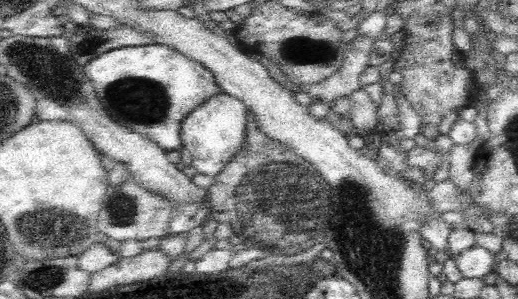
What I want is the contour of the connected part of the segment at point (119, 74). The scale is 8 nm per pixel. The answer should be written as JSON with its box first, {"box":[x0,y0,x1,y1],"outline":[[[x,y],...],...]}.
{"box":[84,43,222,152],"outline":[[[157,43],[108,50],[86,62],[84,68],[86,79],[93,83],[95,92],[99,96],[103,108],[107,108],[109,116],[113,120],[119,120],[119,124],[132,132],[149,137],[149,140],[154,141],[166,152],[181,150],[180,136],[183,121],[201,104],[205,104],[207,100],[211,100],[215,94],[222,91],[211,70],[205,68],[201,63],[191,60],[182,52]]]}

